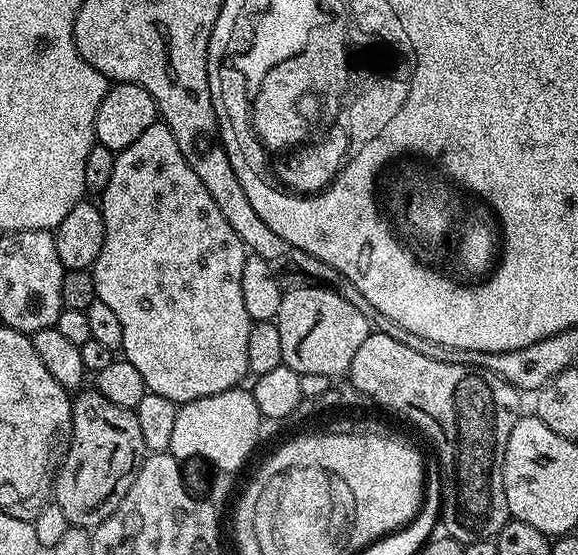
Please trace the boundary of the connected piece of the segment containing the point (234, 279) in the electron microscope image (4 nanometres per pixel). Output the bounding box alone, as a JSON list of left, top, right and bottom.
[91,121,253,404]

